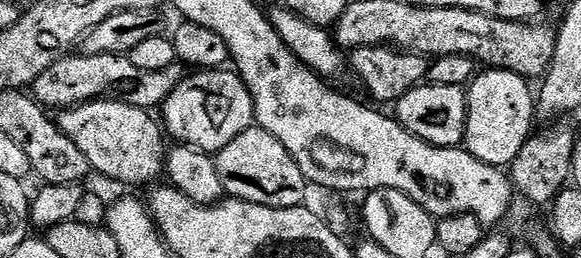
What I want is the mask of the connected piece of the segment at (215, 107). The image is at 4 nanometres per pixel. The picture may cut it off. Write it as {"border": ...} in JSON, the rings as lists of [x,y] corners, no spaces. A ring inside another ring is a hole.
{"border":[[[198,70],[190,75],[168,94],[160,109],[161,123],[169,135],[171,132],[175,136],[175,141],[207,154],[216,154],[228,146],[228,142],[244,134],[244,130],[255,127],[254,99],[237,71]]]}

